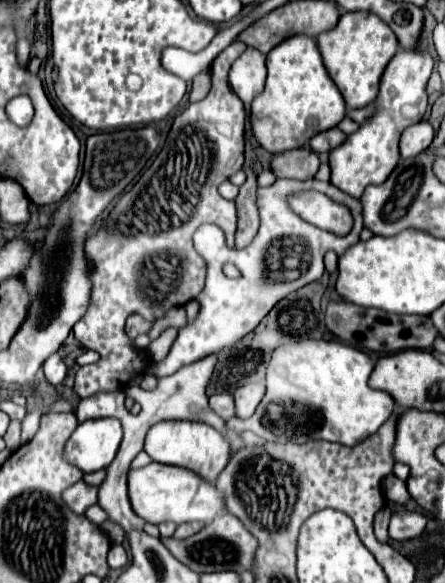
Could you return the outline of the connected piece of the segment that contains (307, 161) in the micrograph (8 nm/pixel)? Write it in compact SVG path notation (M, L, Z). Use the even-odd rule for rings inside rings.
M296 148L272 158L272 172L278 178L306 180L314 178L320 168L320 158L310 148Z

